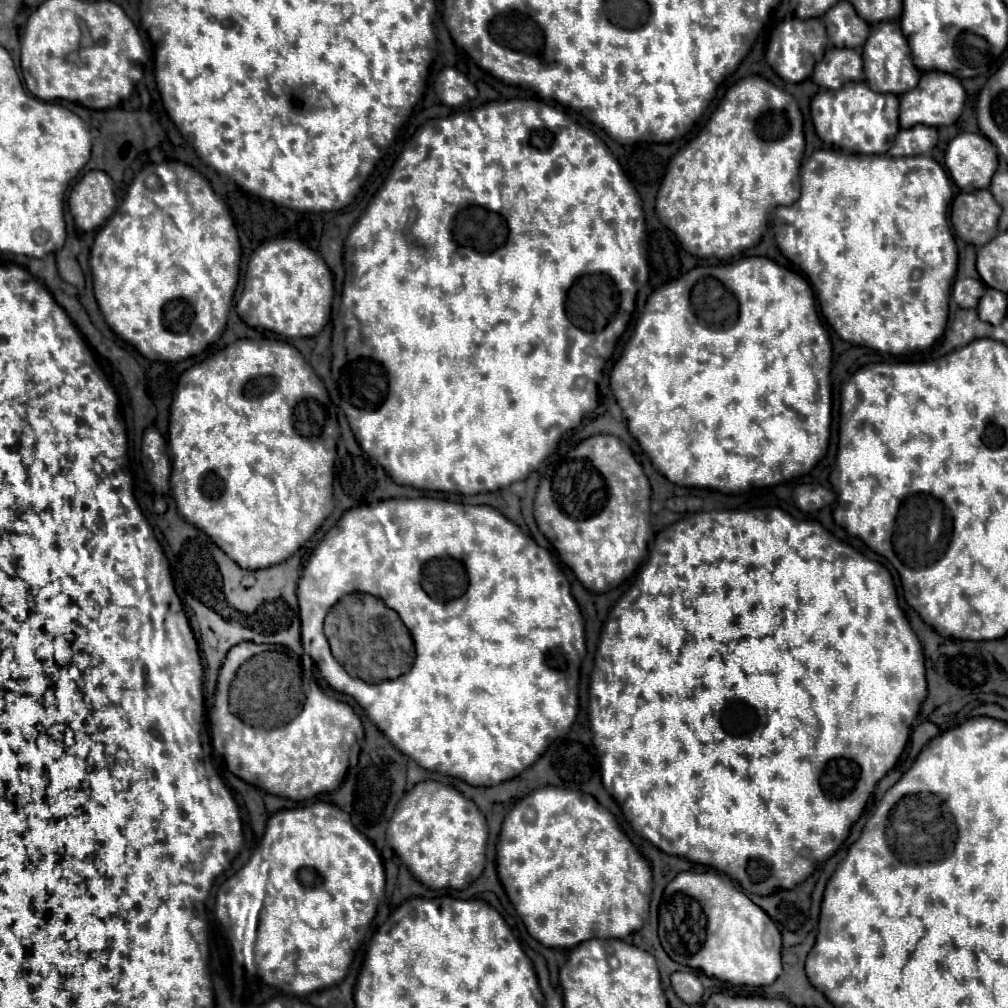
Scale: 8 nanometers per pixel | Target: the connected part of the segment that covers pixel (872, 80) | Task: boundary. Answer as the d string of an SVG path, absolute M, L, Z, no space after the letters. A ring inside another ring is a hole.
M878 22L872 26L872 34L864 44L864 74L868 86L876 92L892 92L892 94L904 94L916 86L920 80L920 70L912 64L912 54L908 40L904 38L898 22Z

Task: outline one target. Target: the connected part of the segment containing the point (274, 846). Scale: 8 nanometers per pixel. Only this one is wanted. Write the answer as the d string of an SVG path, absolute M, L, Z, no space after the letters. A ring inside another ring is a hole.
M316 802L312 806L282 809L273 815L270 816L270 820L266 824L266 832L264 832L260 843L253 851L246 866L240 868L232 878L228 878L220 886L218 896L216 896L216 910L214 910L214 914L216 914L216 920L220 922L220 926L224 928L234 954L242 956L242 964L244 964L248 975L259 977L264 984L276 986L276 988L280 988L280 990L284 990L288 994L306 996L306 994L310 994L314 990L328 988L328 986L340 982L346 976L346 970L348 970L356 950L366 936L368 924L376 916L378 902L380 902L380 898L384 894L384 865L380 854L372 842L354 828L350 818L348 818L348 814L344 810L340 810L338 806L334 806L330 802Z

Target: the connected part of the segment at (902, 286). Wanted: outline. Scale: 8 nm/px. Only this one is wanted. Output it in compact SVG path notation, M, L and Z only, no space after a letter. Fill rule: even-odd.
M822 148L802 164L800 176L798 202L776 208L772 230L782 254L810 278L828 324L842 340L878 352L906 354L930 348L944 334L958 264L956 242L948 224L952 188L944 168L930 156L892 158Z

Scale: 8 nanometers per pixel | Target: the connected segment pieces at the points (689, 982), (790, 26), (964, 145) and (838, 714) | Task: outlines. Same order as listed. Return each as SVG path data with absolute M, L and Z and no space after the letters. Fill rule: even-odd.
M674 972L670 976L672 988L678 994L678 998L686 1004L698 1004L702 998L702 984L700 978L694 972Z
M797 17L786 18L772 31L765 57L767 63L784 81L800 83L811 77L814 65L824 55L826 44L826 30L819 19L803 21Z
M962 132L948 144L944 162L962 192L976 192L990 186L998 154L984 134Z
M772 506L772 508L756 508L756 510L717 510L688 514L686 518L682 518L676 524L668 526L666 530L658 532L658 536L654 540L654 548L646 564L638 572L634 586L610 610L608 622L602 630L596 660L594 660L594 670L592 670L588 714L592 730L592 744L596 746L596 752L600 755L600 771L604 788L620 804L622 814L632 824L632 828L642 838L646 838L648 842L652 842L654 846L658 846L666 854L688 858L692 862L711 867L718 872L727 874L734 880L738 880L746 894L770 896L772 892L776 892L780 888L786 888L786 890L794 888L798 882L808 878L814 872L814 866L818 862L828 860L838 850L838 846L846 840L848 832L864 812L877 784L886 776L888 771L899 766L903 753L909 751L908 746L913 722L916 714L920 712L924 698L926 698L926 676L924 676L922 648L920 648L920 642L918 642L916 634L912 632L906 616L902 614L902 610L896 604L896 590L894 590L890 572L882 564L864 558L852 546L834 538L820 522L797 520L792 518L788 512L784 512L782 508ZM784 726L788 726L788 744L784 744Z

